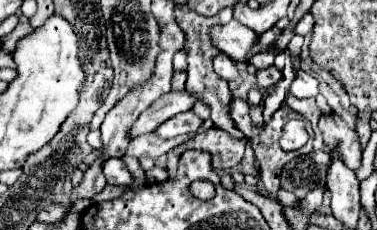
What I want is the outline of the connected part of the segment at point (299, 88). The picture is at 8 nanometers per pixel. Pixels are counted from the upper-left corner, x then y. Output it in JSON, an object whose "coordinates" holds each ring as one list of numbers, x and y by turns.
{"coordinates":[[298,71,298,73,296,73,296,81,292,83,290,91,292,91,292,95,294,95,296,99,316,97,316,95,318,95,318,81,316,81,312,75,308,75,308,73,304,73,304,71]]}

